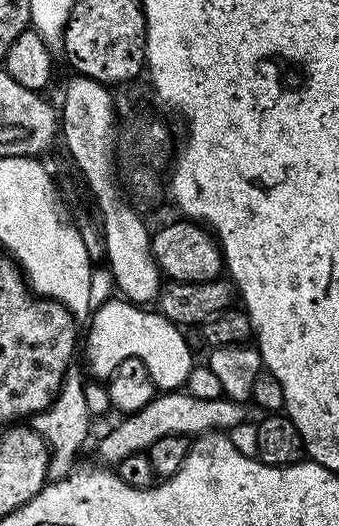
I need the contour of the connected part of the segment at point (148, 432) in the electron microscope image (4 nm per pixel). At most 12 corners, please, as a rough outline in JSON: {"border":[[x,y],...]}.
{"border":[[160,392],[121,417],[96,454],[115,464],[162,436],[229,432],[245,403]]}

